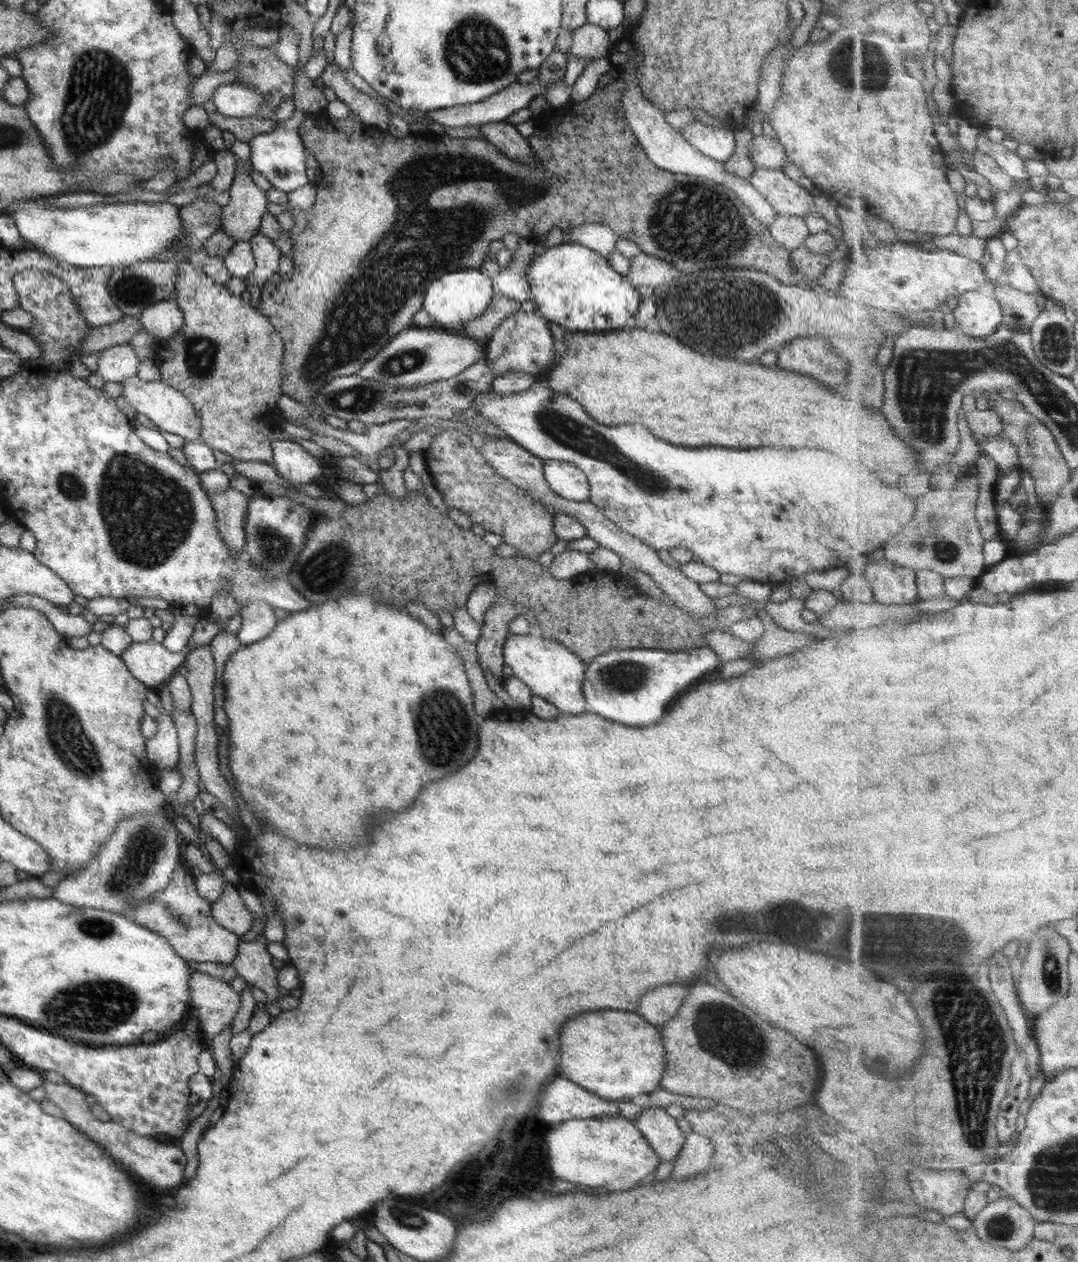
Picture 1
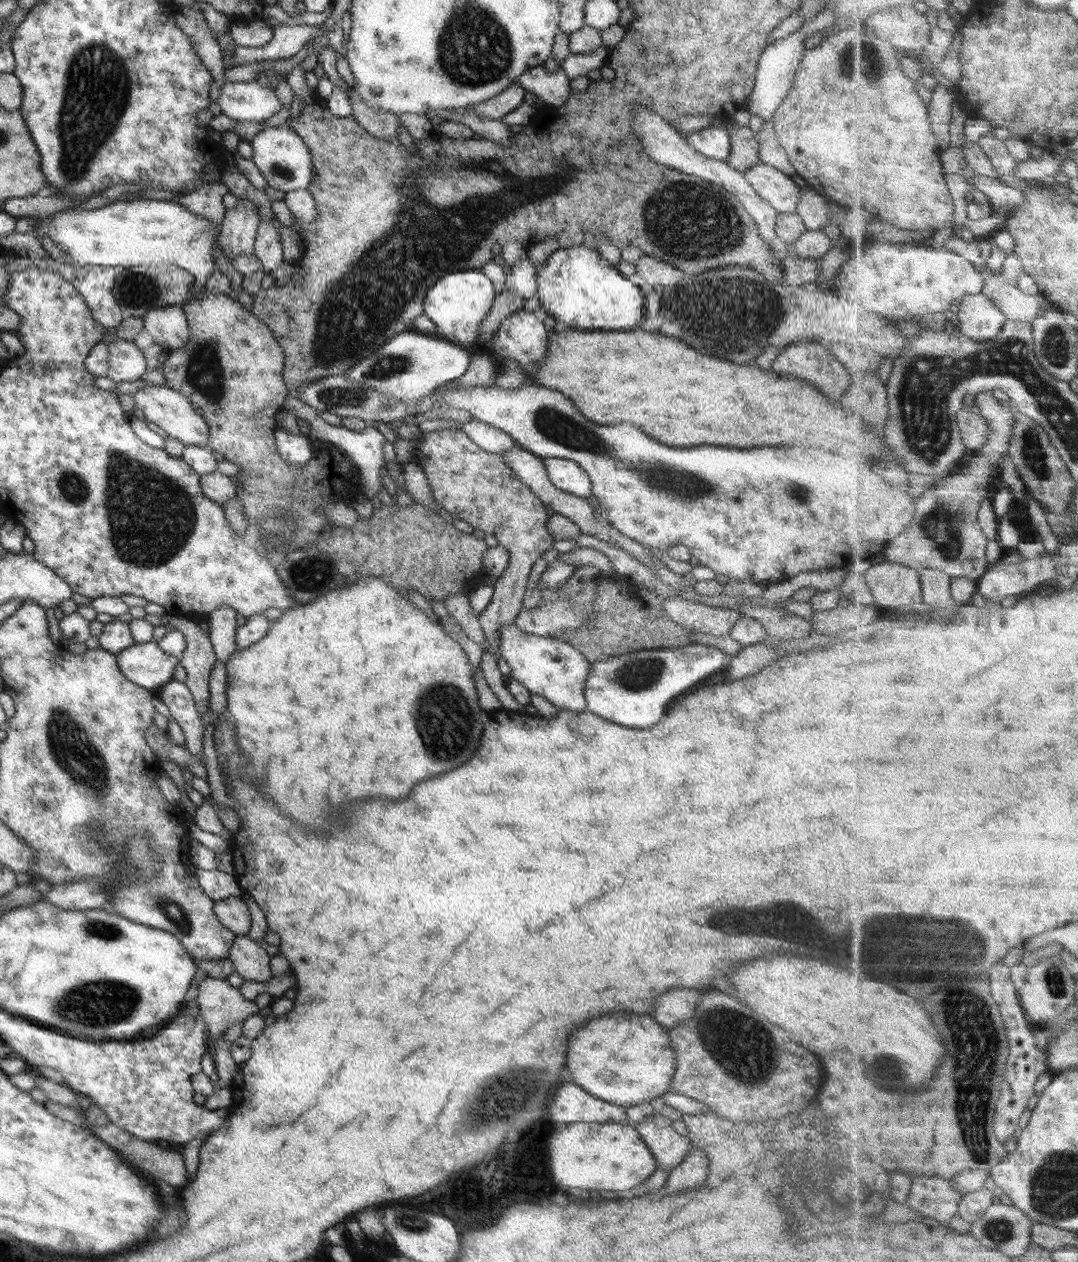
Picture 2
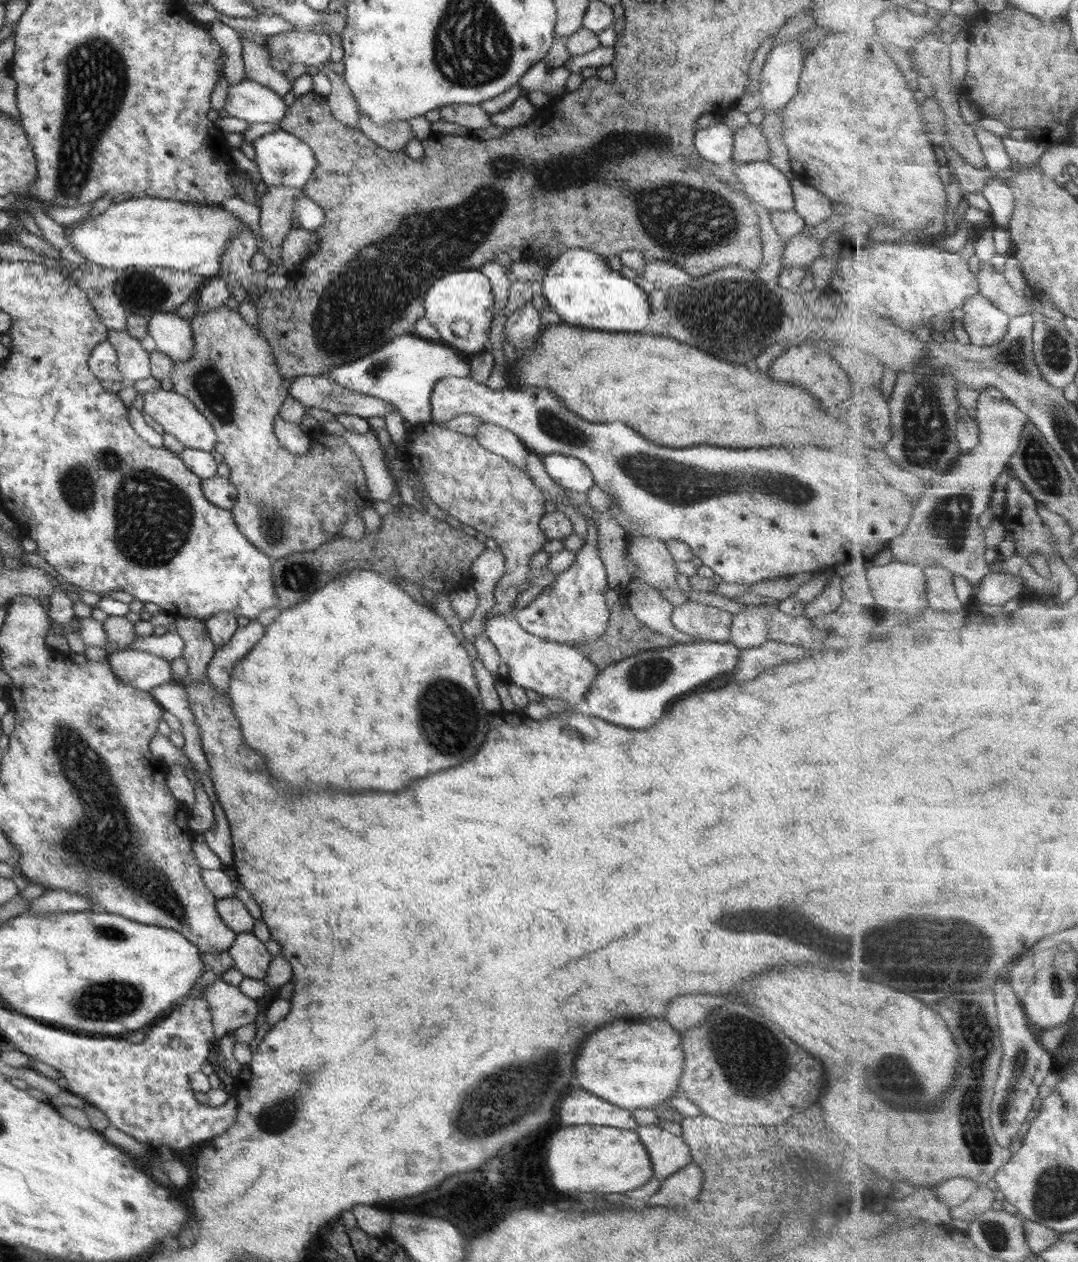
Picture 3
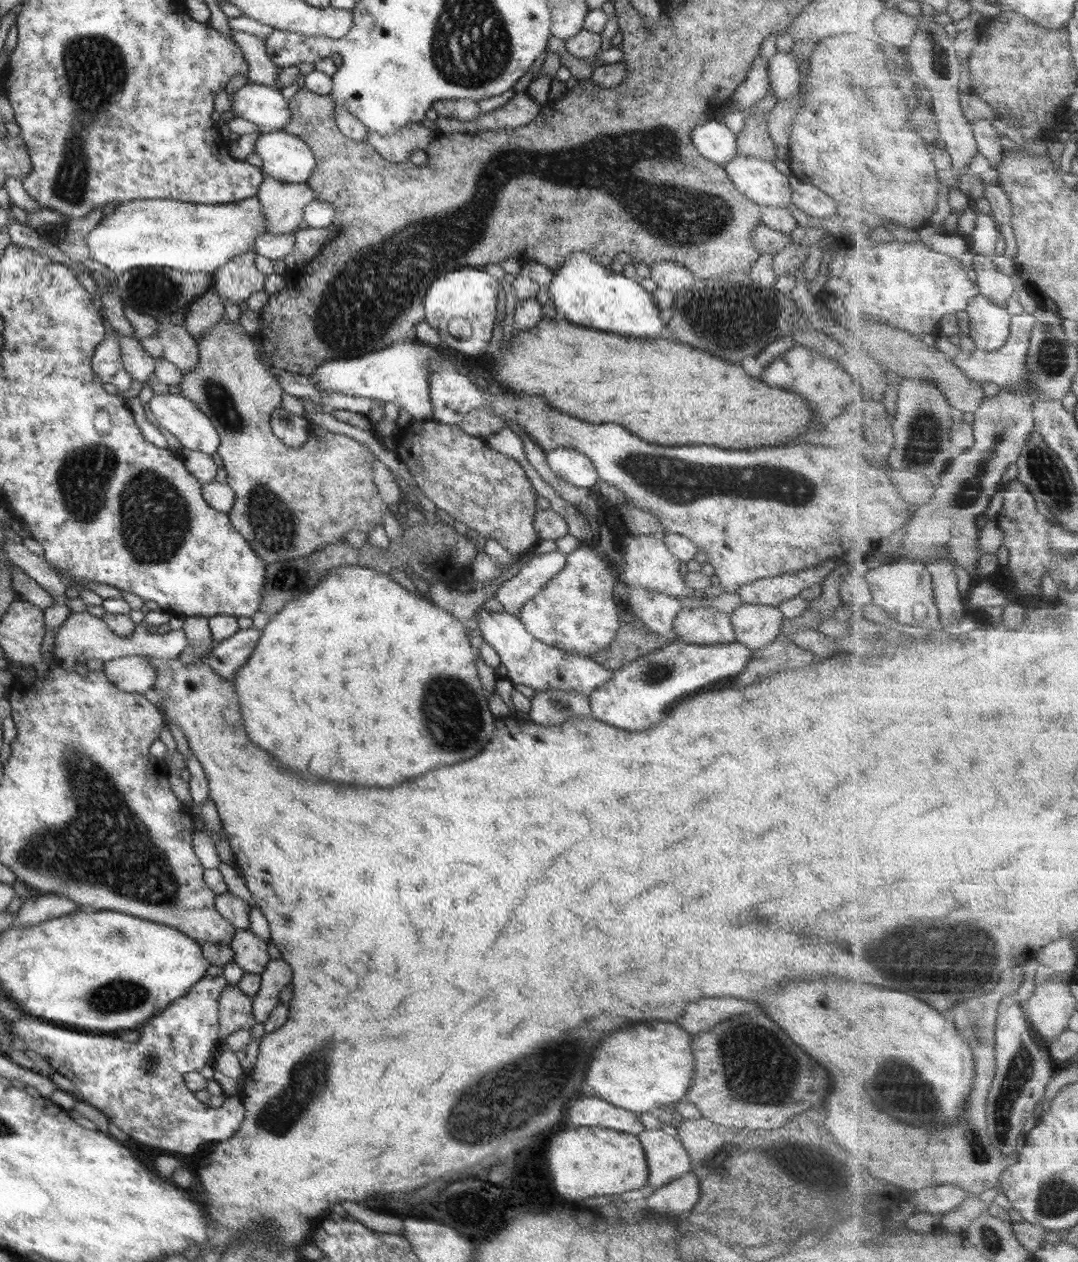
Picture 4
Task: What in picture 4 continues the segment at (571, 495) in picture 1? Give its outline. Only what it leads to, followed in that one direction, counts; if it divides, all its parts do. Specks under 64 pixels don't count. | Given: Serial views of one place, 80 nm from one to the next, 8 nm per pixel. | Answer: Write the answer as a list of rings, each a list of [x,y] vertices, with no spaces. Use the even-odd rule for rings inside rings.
[[[559,447],[549,450],[545,454],[545,462],[547,462],[549,470],[554,472],[556,478],[573,486],[579,488],[593,486],[598,477],[595,466],[589,462],[587,456],[571,449]]]

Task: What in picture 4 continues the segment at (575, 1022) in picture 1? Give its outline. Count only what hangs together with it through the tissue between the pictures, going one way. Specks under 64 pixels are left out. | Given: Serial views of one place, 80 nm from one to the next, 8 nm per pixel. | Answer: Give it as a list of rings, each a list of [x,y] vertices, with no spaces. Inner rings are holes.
[[[672,1021],[635,1024],[603,1040],[587,1066],[584,1090],[623,1110],[660,1114],[662,1106],[685,1099],[694,1075],[692,1036]]]

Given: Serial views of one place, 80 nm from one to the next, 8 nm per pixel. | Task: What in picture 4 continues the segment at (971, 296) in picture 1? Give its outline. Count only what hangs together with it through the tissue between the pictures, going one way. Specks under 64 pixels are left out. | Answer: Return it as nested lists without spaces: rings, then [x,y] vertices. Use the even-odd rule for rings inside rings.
[[[974,296],[965,310],[969,316],[970,338],[977,349],[995,352],[1010,339],[1011,315],[988,296]]]

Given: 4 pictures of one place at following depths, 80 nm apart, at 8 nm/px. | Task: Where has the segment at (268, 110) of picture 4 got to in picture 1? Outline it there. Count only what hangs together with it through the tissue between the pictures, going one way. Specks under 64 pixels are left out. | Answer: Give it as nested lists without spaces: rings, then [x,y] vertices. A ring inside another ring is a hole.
[[[229,83],[218,86],[212,92],[211,102],[216,111],[227,118],[253,117],[264,104],[259,91],[243,85]]]

